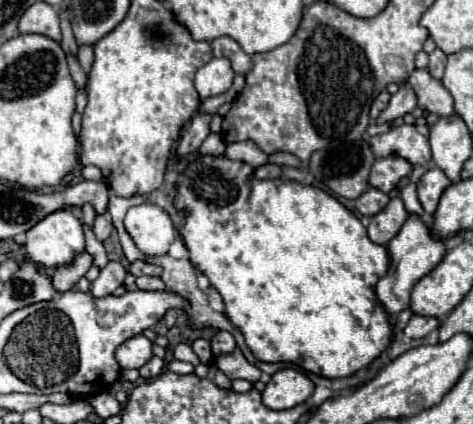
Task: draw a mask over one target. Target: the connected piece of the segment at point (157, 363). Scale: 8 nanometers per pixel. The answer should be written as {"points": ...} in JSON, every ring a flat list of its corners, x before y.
{"points":[[152,357,144,367,140,367,140,375,144,379,150,379,150,377,156,377,162,373,162,367,164,367,164,361,160,357]]}

